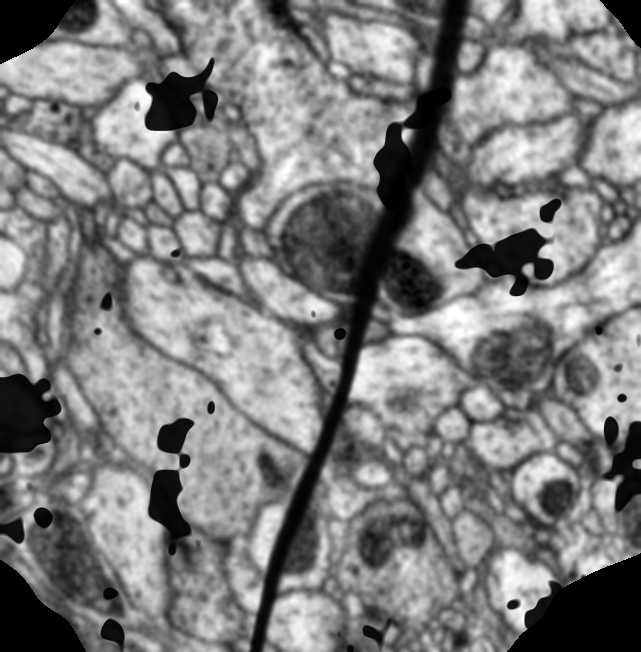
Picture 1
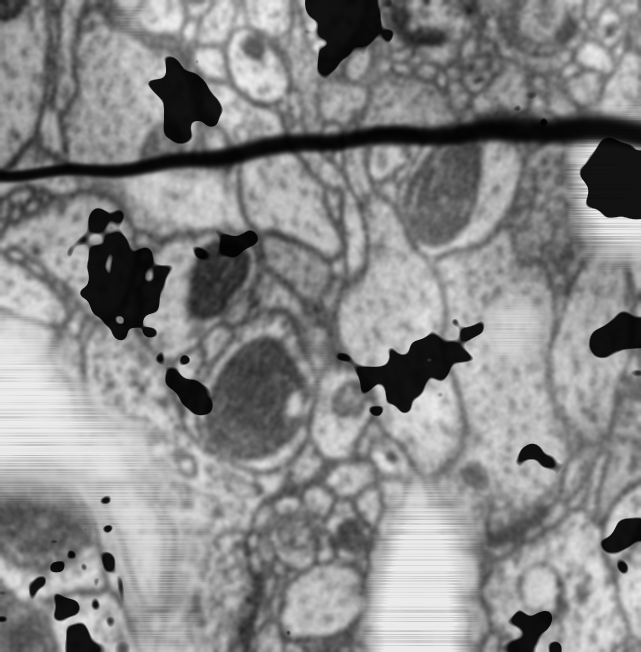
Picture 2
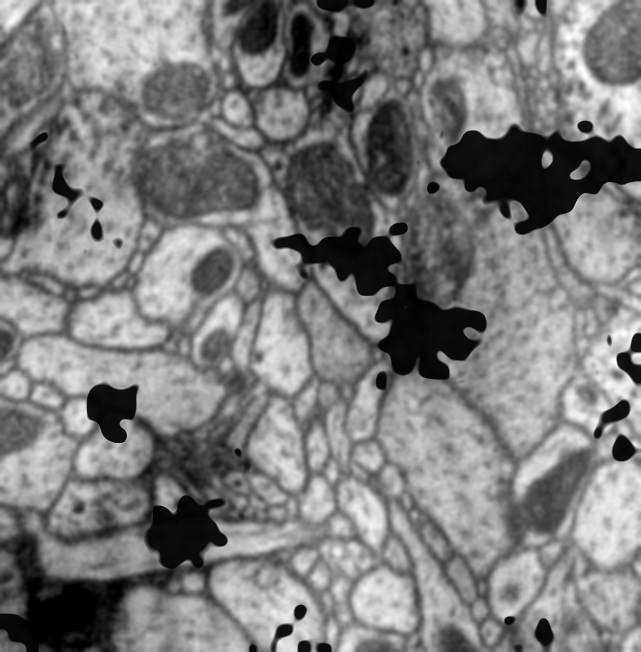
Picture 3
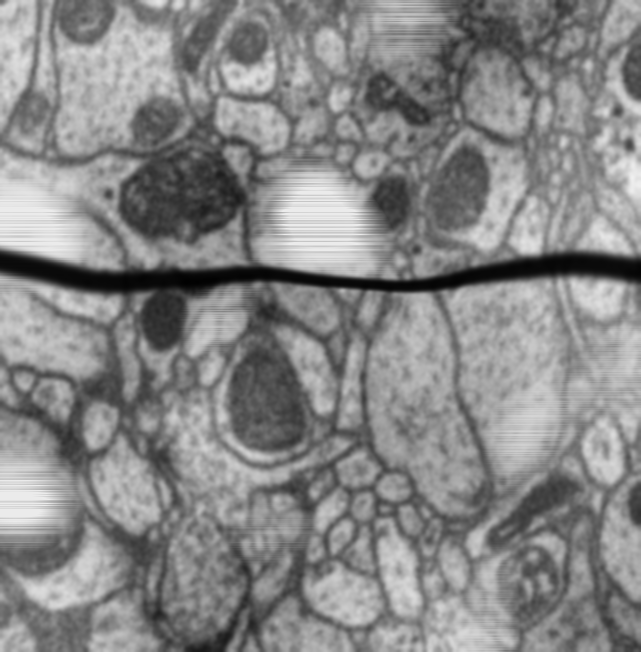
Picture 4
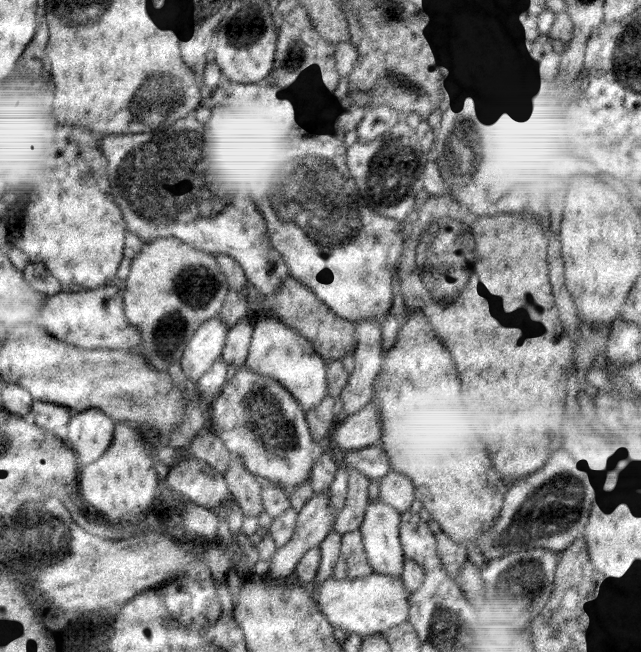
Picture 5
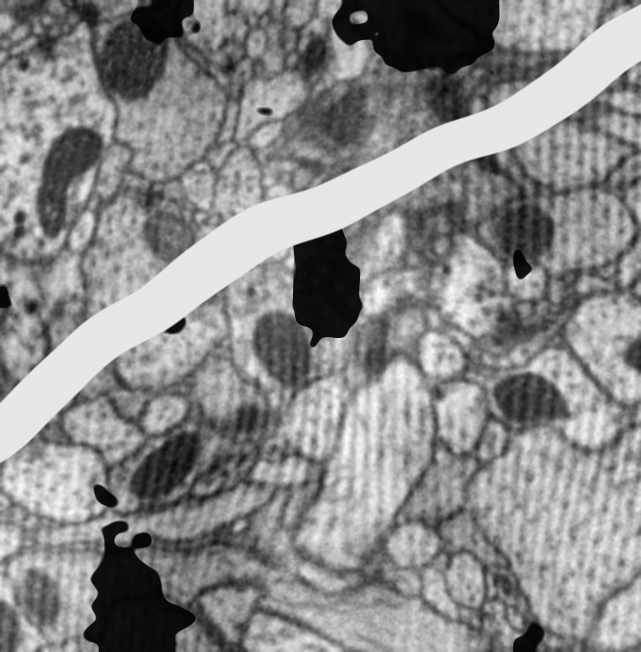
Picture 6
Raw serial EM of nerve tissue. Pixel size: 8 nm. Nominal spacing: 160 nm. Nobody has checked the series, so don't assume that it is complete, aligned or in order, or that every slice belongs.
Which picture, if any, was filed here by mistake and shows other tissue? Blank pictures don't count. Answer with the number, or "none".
6

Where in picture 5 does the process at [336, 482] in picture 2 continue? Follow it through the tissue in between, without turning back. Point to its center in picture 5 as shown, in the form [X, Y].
[373, 462]

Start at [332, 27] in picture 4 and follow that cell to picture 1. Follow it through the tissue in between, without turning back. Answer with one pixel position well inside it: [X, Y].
[474, 540]

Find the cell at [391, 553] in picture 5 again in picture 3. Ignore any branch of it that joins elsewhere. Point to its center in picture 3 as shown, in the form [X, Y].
[360, 502]

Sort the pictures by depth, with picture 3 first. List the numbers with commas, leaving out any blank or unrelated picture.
3, 5, 4, 1, 2

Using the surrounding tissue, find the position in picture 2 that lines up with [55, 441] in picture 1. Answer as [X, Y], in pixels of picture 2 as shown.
[613, 440]

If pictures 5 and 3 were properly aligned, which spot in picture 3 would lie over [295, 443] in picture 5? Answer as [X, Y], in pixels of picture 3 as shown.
[290, 444]

